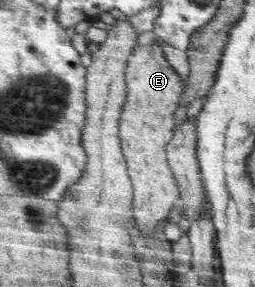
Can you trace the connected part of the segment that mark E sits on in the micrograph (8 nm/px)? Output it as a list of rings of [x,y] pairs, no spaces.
[[[159,40],[150,45],[138,45],[130,58],[127,80],[130,95],[122,118],[123,146],[136,193],[135,224],[139,230],[150,235],[157,231],[159,222],[167,220],[171,210],[181,200],[179,182],[171,168],[168,147],[177,131],[175,128],[179,127],[175,114],[181,106],[187,82],[171,64],[163,42]]]

